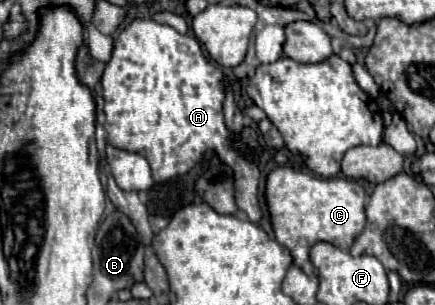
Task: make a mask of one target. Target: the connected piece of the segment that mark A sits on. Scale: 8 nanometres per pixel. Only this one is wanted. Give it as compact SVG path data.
M136 18L126 26L114 44L110 62L102 74L102 98L104 98L104 128L108 132L108 144L142 154L152 168L156 182L166 182L174 176L190 172L206 150L214 150L224 164L234 170L236 202L250 222L260 224L262 210L258 204L258 178L260 172L252 160L244 160L240 152L228 148L228 130L224 128L222 104L226 98L228 78L218 64L212 64L202 54L202 46L194 36L182 36L168 24L158 24L152 18Z

